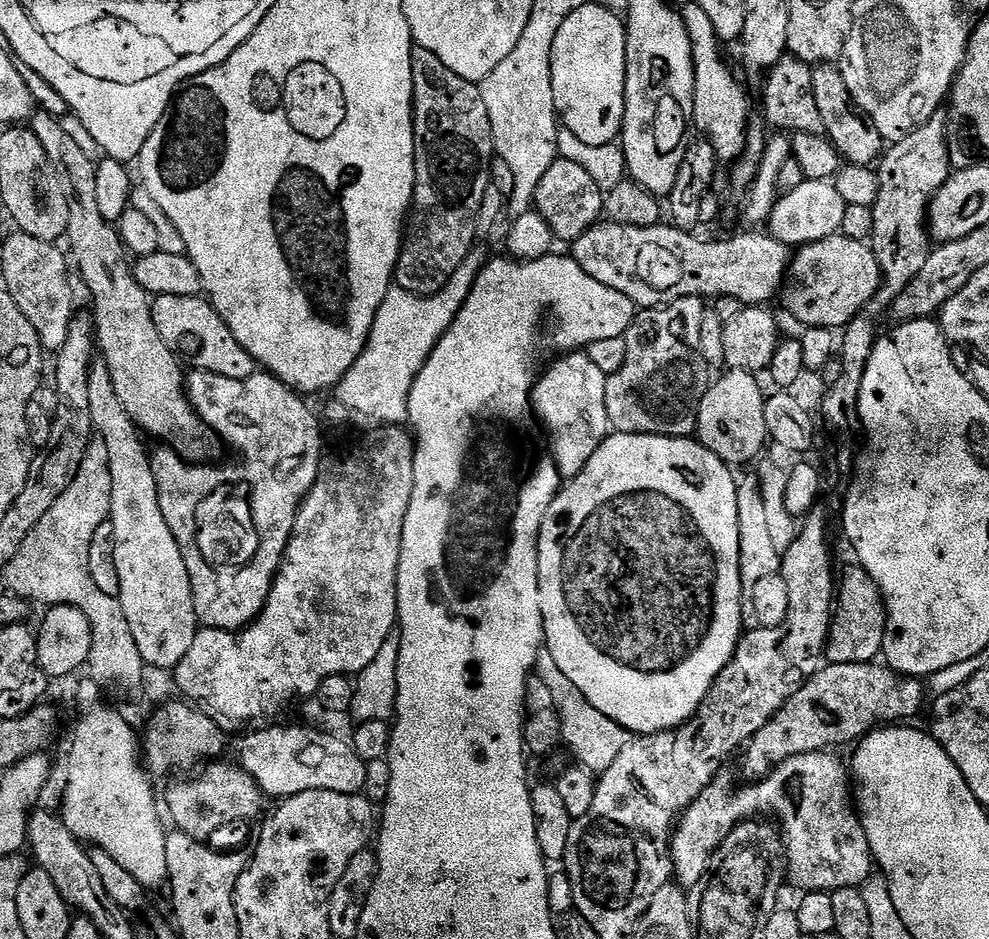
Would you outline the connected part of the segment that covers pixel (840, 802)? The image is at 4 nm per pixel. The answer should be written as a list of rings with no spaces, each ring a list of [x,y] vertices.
[[[832,750],[798,754],[776,765],[763,780],[745,783],[745,788],[732,789],[728,784],[713,782],[706,790],[702,790],[700,797],[684,809],[672,833],[670,847],[675,879],[685,885],[696,883],[699,885],[705,879],[704,871],[709,871],[716,849],[737,824],[749,818],[759,817],[761,815],[759,812],[780,812],[788,804],[788,833],[785,831],[782,836],[786,853],[787,879],[791,882],[793,880],[804,892],[834,893],[839,888],[863,886],[874,872],[872,851],[870,842],[866,842],[866,830],[860,821],[860,813],[854,807],[849,769],[845,761],[843,764],[836,754]]]

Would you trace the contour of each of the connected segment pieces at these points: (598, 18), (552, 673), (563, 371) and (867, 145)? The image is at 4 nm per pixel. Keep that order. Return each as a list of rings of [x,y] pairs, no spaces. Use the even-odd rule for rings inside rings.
[[[589,2],[586,6],[574,10],[574,14],[570,14],[562,22],[562,26],[554,38],[554,46],[552,47],[552,101],[556,103],[556,114],[562,121],[563,127],[570,134],[574,134],[574,138],[578,138],[581,142],[586,142],[586,146],[606,146],[613,143],[621,135],[624,126],[624,79],[626,78],[627,65],[628,30],[625,21],[617,13],[605,8],[603,3]]]
[[[547,650],[540,654],[538,675],[542,682],[546,682],[551,696],[554,697],[554,706],[558,706],[558,718],[562,722],[564,735],[563,743],[576,750],[576,756],[580,759],[577,761],[583,767],[597,774],[605,772],[614,762],[614,758],[618,758],[618,754],[626,750],[630,733],[618,722],[606,718],[606,714],[602,714],[600,710],[594,710],[594,706],[590,706],[590,702],[578,690],[578,686],[574,686],[574,682],[570,682],[570,678],[562,674],[558,662],[554,662],[551,652]]]
[[[587,354],[561,355],[553,359],[547,368],[548,373],[545,376],[543,373],[537,379],[532,390],[530,408],[535,419],[541,420],[548,431],[548,440],[552,443],[550,452],[556,461],[556,467],[560,469],[561,477],[571,478],[581,472],[596,449],[601,435],[600,420],[602,424],[605,419],[604,399],[608,377],[602,370],[598,370],[598,366],[594,366]]]
[[[831,63],[815,65],[812,68],[812,89],[814,102],[818,105],[818,114],[822,114],[825,133],[841,157],[849,164],[875,165],[886,151],[886,141],[882,134],[878,134],[872,121],[854,107],[852,95],[839,67]]]

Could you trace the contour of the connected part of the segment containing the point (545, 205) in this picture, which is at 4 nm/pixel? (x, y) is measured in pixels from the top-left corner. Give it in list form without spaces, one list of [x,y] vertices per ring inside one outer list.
[[[557,158],[538,182],[534,210],[546,218],[546,226],[550,226],[557,241],[575,242],[604,216],[604,198],[605,193],[598,182],[594,182],[594,178],[590,178],[590,174],[586,174],[578,162]]]

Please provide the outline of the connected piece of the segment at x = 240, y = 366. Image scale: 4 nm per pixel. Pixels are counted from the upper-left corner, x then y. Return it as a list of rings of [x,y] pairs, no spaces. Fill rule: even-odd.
[[[157,296],[152,313],[162,338],[185,361],[197,369],[213,372],[222,378],[245,380],[257,375],[258,364],[250,353],[234,338],[230,326],[207,299],[200,296]],[[188,359],[188,360],[187,360]]]

